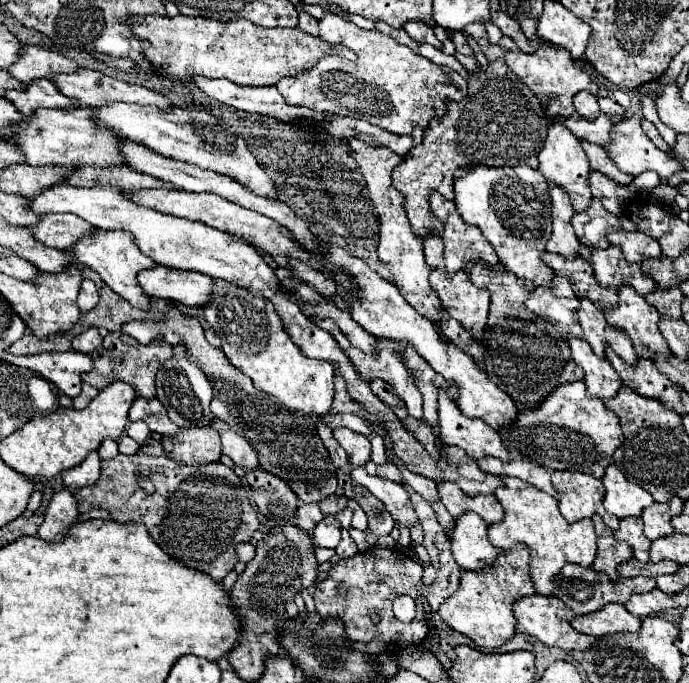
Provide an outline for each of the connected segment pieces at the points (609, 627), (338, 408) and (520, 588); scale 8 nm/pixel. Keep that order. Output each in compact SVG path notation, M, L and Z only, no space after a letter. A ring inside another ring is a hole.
M609 604L593 614L577 616L571 626L581 634L607 636L615 632L637 632L641 628L641 618L629 614L623 604Z
M339 372L335 374L335 400L333 400L333 406L331 406L329 412L333 412L333 414L337 414L337 412L351 412L351 414L357 414L361 418L367 418L369 416L357 402L353 402L349 398L347 388L345 388L345 382L343 382L343 378L341 378Z
M517 544L513 550L501 552L491 568L463 572L457 592L441 604L439 614L453 630L465 634L477 646L499 648L515 634L517 620L513 614L513 602L531 594L535 594L535 588L529 576L529 550L525 544Z

